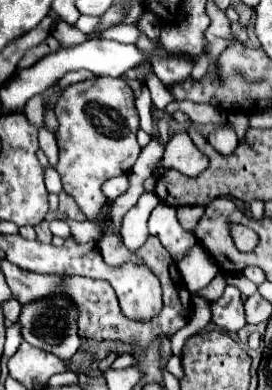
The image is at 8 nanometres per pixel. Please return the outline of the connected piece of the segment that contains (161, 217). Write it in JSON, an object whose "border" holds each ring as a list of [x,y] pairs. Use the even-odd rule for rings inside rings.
{"border":[[[158,203],[156,209],[150,215],[150,235],[158,237],[162,245],[170,251],[172,259],[182,259],[182,253],[186,253],[194,243],[196,237],[188,231],[184,231],[176,219],[176,209],[166,207],[166,203]]]}

